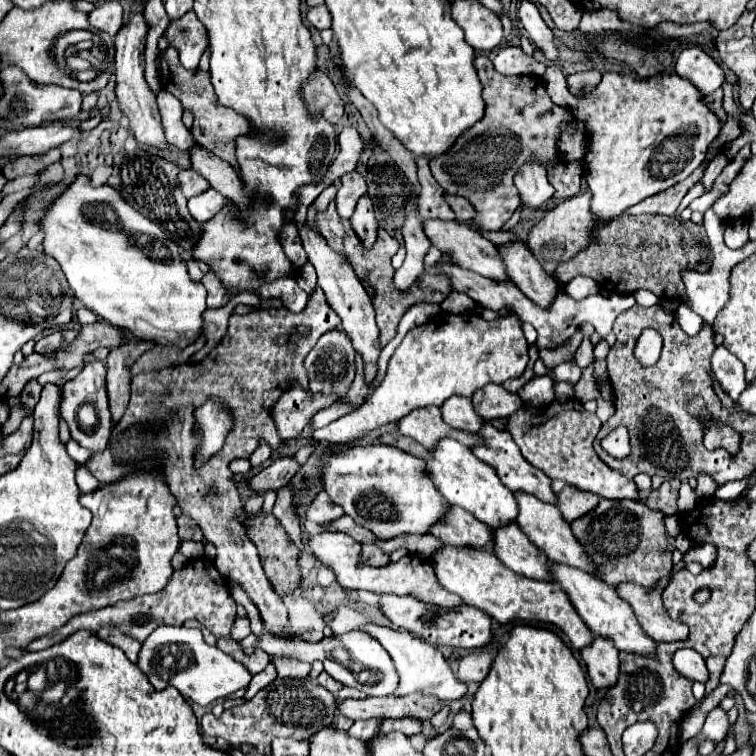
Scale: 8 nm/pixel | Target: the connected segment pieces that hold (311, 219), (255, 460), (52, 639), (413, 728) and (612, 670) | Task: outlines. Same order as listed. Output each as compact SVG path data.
M330 185L330 187L326 187L316 199L314 199L314 203L308 207L308 215L306 215L306 221L308 221L308 225L314 229L314 231L318 231L316 229L316 215L318 213L324 213L326 209L328 209L328 203L336 197L336 185Z
M260 445L254 455L250 455L250 465L262 465L266 459L270 459L270 453L272 449L268 445Z
M198 557L194 561L188 561L180 571L174 571L170 583L160 593L132 597L128 601L118 601L114 605L108 605L100 611L82 613L82 615L70 619L66 623L66 627L56 629L54 633L48 633L46 637L32 641L26 647L26 651L42 651L42 649L48 649L56 643L62 643L66 637L70 637L70 633L76 633L80 629L96 633L104 625L116 627L122 633L126 633L128 637L134 637L136 641L144 641L156 627L160 627L160 625L182 625L186 619L200 621L206 629L210 629L210 633L216 639L228 637L232 623L236 619L236 603L230 597L228 581L220 577L218 569L214 567L212 559L208 559L208 557Z
M402 717L402 719L386 719L378 733L390 733L390 731L400 731L400 733L406 733L408 737L414 735L414 733L420 733L422 731L422 721L418 719L412 719L412 717Z
M596 637L590 645L580 651L588 675L596 687L610 687L618 679L618 649L604 637Z

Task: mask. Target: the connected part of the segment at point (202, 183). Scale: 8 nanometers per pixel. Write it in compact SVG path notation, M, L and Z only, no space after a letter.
M182 169L178 173L178 181L180 181L180 187L182 187L182 193L186 197L194 197L202 191L206 191L210 185L206 183L206 179L200 175L200 173L194 173L192 169Z

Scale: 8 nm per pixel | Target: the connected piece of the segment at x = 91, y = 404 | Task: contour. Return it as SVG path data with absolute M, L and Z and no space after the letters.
M100 361L86 363L84 369L74 379L64 383L60 415L68 423L72 439L78 441L82 447L92 451L106 447L110 439L110 431L112 431L112 415L110 415L108 395L106 395L106 365L104 363Z

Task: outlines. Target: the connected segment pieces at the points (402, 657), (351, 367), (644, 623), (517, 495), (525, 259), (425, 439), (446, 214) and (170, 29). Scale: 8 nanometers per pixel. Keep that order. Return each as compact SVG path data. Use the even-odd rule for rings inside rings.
M374 623L362 625L360 631L372 635L388 651L388 655L392 657L392 663L394 663L396 673L400 677L398 687L394 691L396 697L402 697L402 695L408 695L408 693L430 693L430 695L436 695L440 701L456 701L456 699L460 699L468 693L466 685L460 683L454 677L450 665L446 663L446 659L442 657L442 653L434 645L430 645L426 641L420 641L418 637L410 635L408 631L390 629L390 627L374 625Z
M332 329L326 331L318 343L314 345L314 349L306 355L304 359L304 369L308 373L308 381L310 381L310 391L312 393L322 393L322 395L336 395L336 397L344 397L354 381L356 375L356 351L352 347L350 335L342 329Z
M662 579L658 581L658 585L650 589L642 589L640 585L634 583L620 583L616 591L634 609L640 627L654 641L682 641L688 637L688 627L684 623L672 621L660 599L666 581L668 579Z
M514 491L514 499L518 501L518 527L528 535L528 539L542 551L546 553L548 559L556 561L556 563L564 563L570 567L578 567L578 569L586 569L588 573L594 573L594 565L590 565L590 559L586 557L584 549L578 545L578 541L574 539L574 535L570 533L570 525L568 521L564 521L562 513L558 513L558 507L546 501L540 501L538 497L524 493L524 491Z
M516 239L506 245L498 245L496 249L502 257L502 263L506 265L506 275L510 277L510 281L514 281L516 287L528 299L536 301L542 307L548 307L554 299L554 293L558 293L558 285L554 277L544 273L544 269L532 257L526 243Z
M434 405L414 409L396 423L396 429L400 435L416 439L426 449L430 449L430 445L434 445L438 437L452 437L456 441L462 441L462 445L466 447L474 447L474 443L480 441L480 437L474 433L466 433L446 425L440 417L440 409Z
M418 155L416 157L416 167L418 167L418 181L422 185L420 197L418 197L418 211L420 217L426 219L454 219L454 211L448 207L444 199L442 187L436 183L436 179L430 173L428 167L428 157Z
M188 11L186 17L170 21L170 25L164 31L164 37L168 39L170 47L178 51L184 69L188 71L198 69L200 57L208 47L208 39L206 39L206 27L198 21L194 11Z

